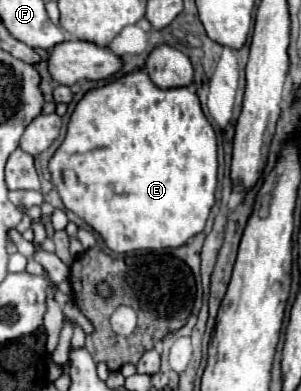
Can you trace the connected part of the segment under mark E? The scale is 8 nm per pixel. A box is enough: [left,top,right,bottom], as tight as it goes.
[49,45,217,253]

